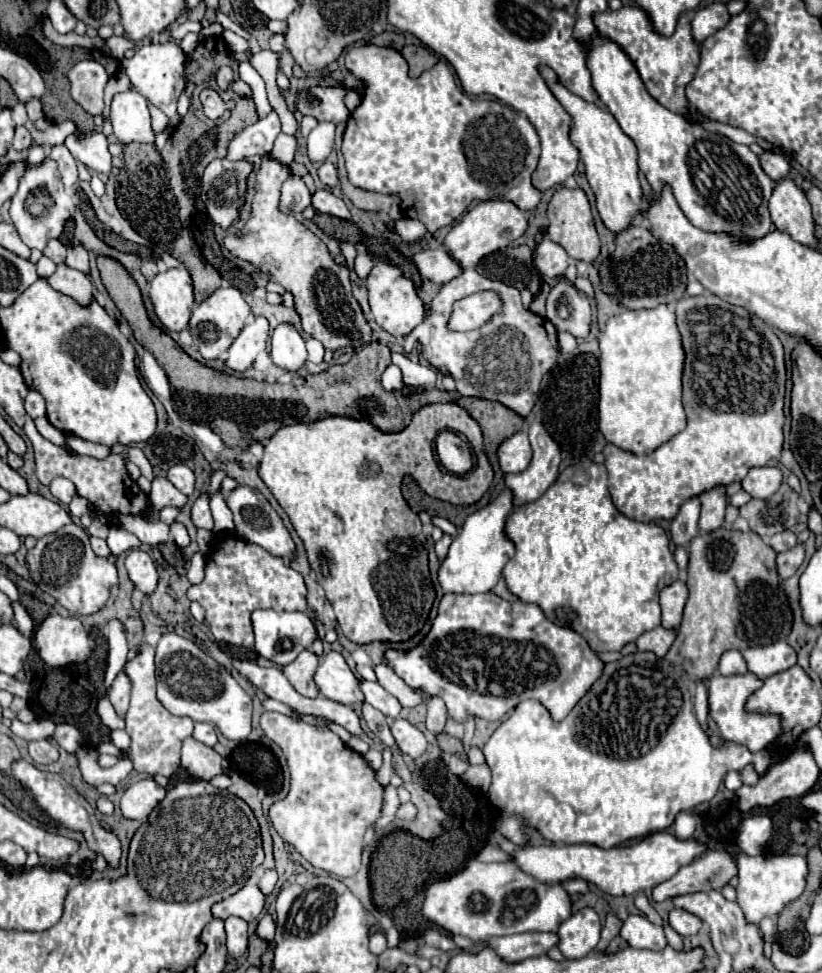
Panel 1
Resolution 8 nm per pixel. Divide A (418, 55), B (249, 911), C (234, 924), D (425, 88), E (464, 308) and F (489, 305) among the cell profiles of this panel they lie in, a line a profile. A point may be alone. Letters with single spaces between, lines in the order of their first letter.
A
B
C
D
E F

